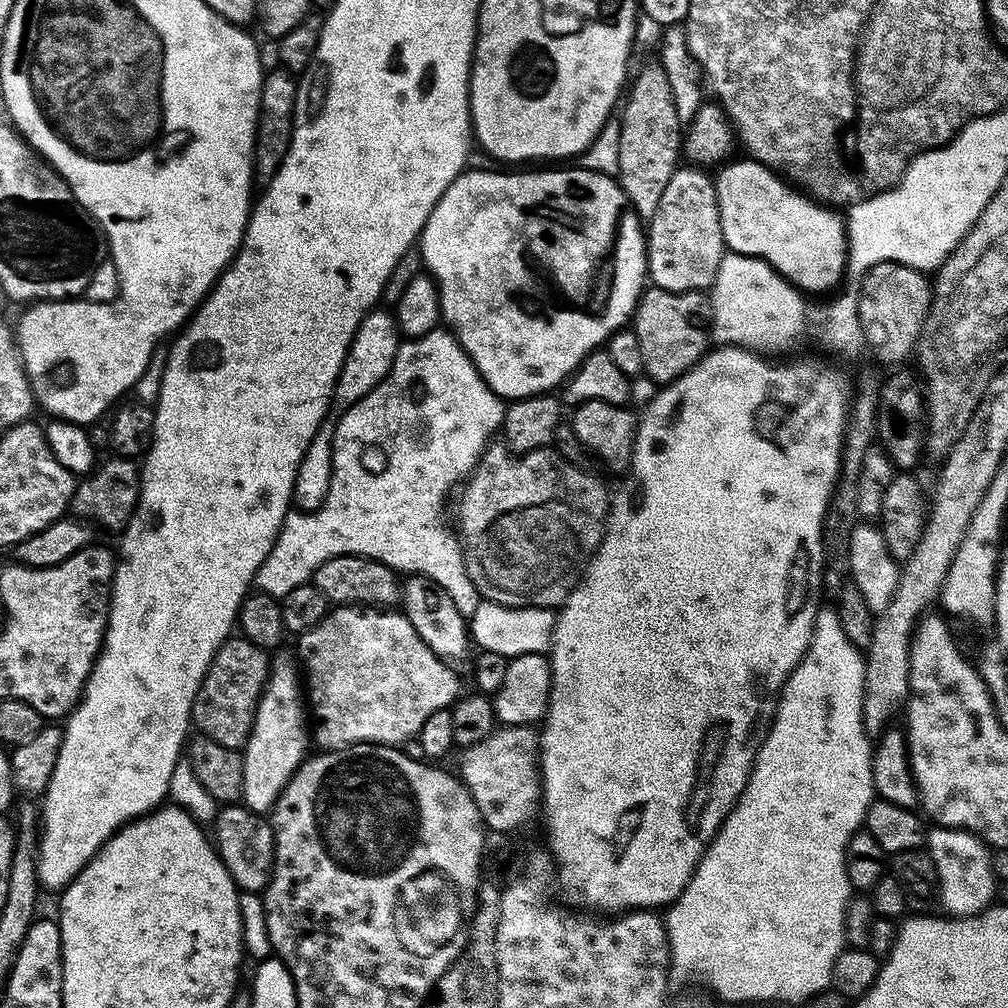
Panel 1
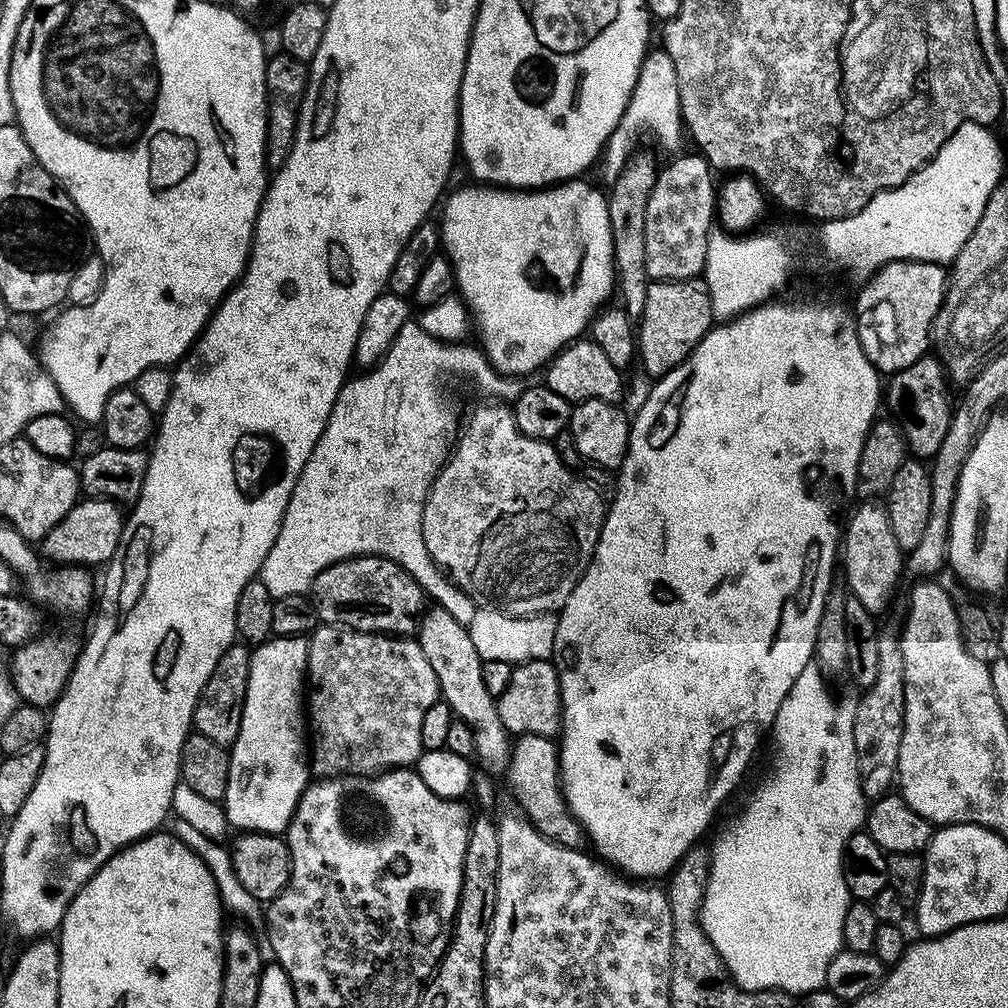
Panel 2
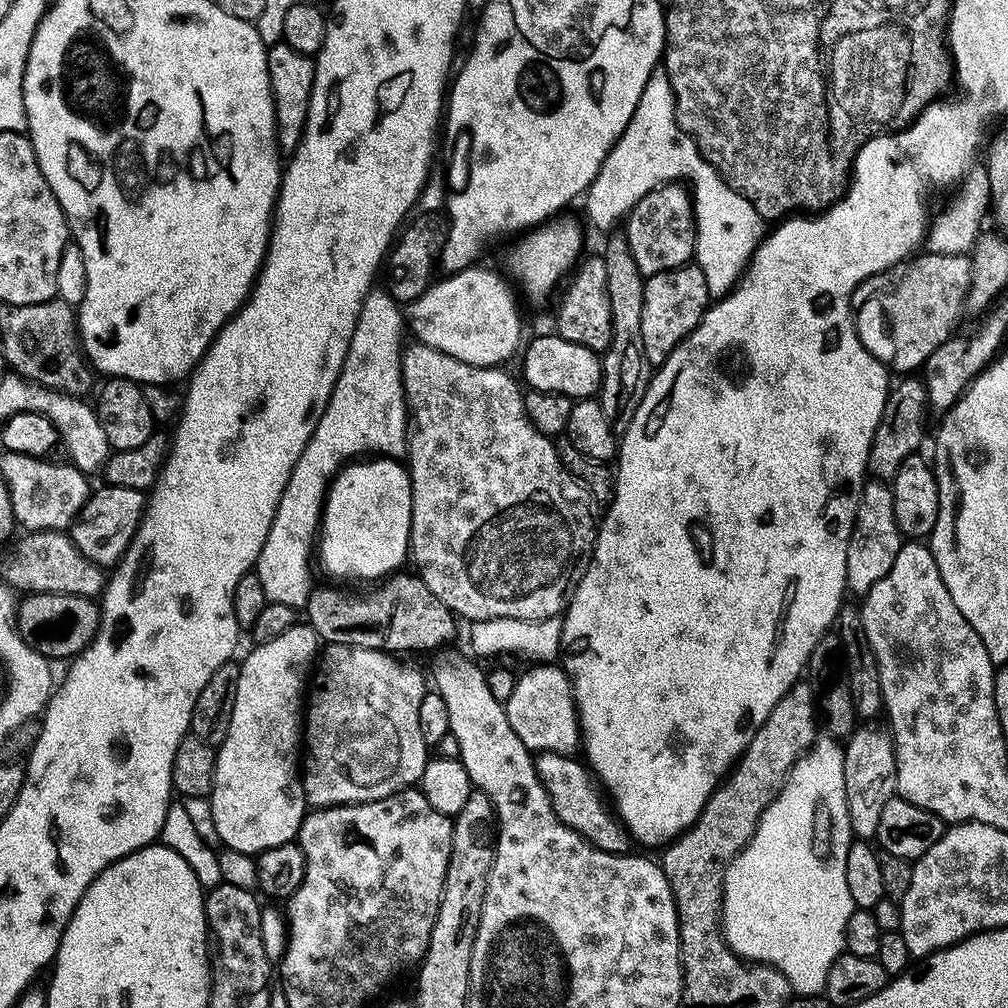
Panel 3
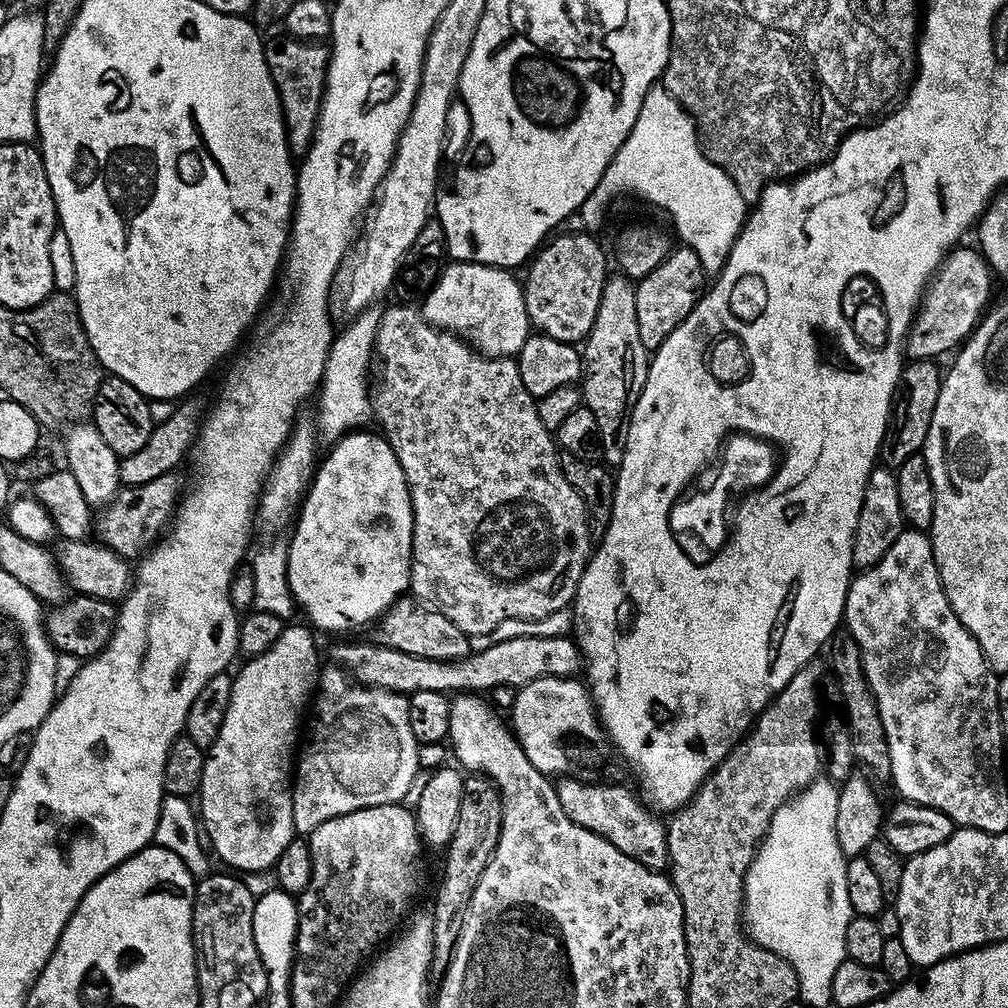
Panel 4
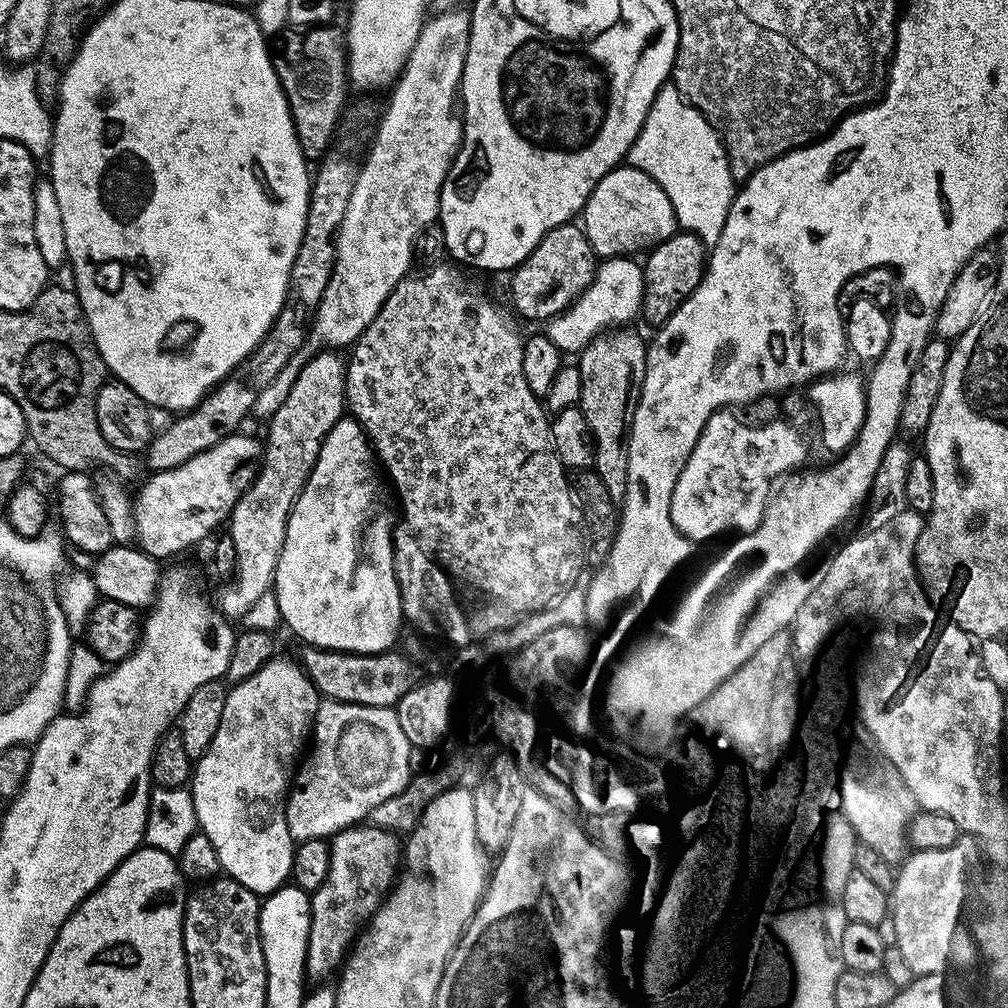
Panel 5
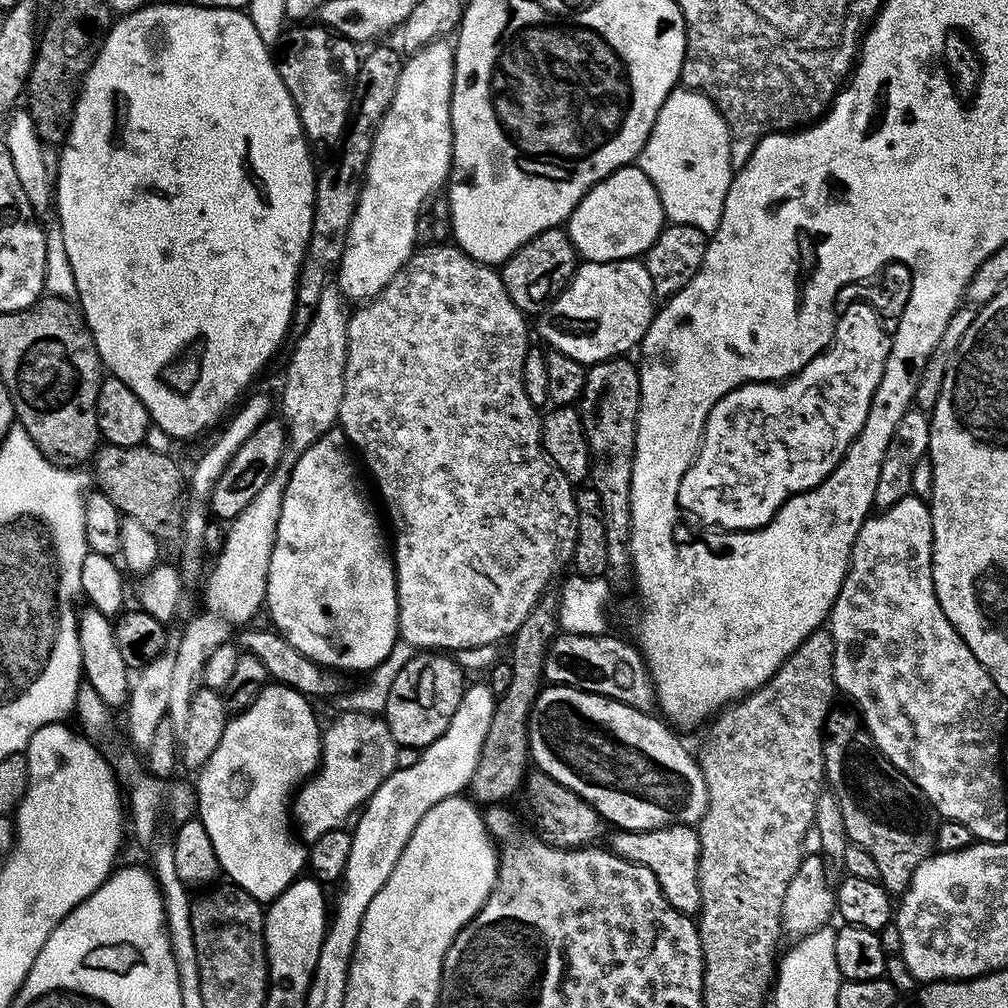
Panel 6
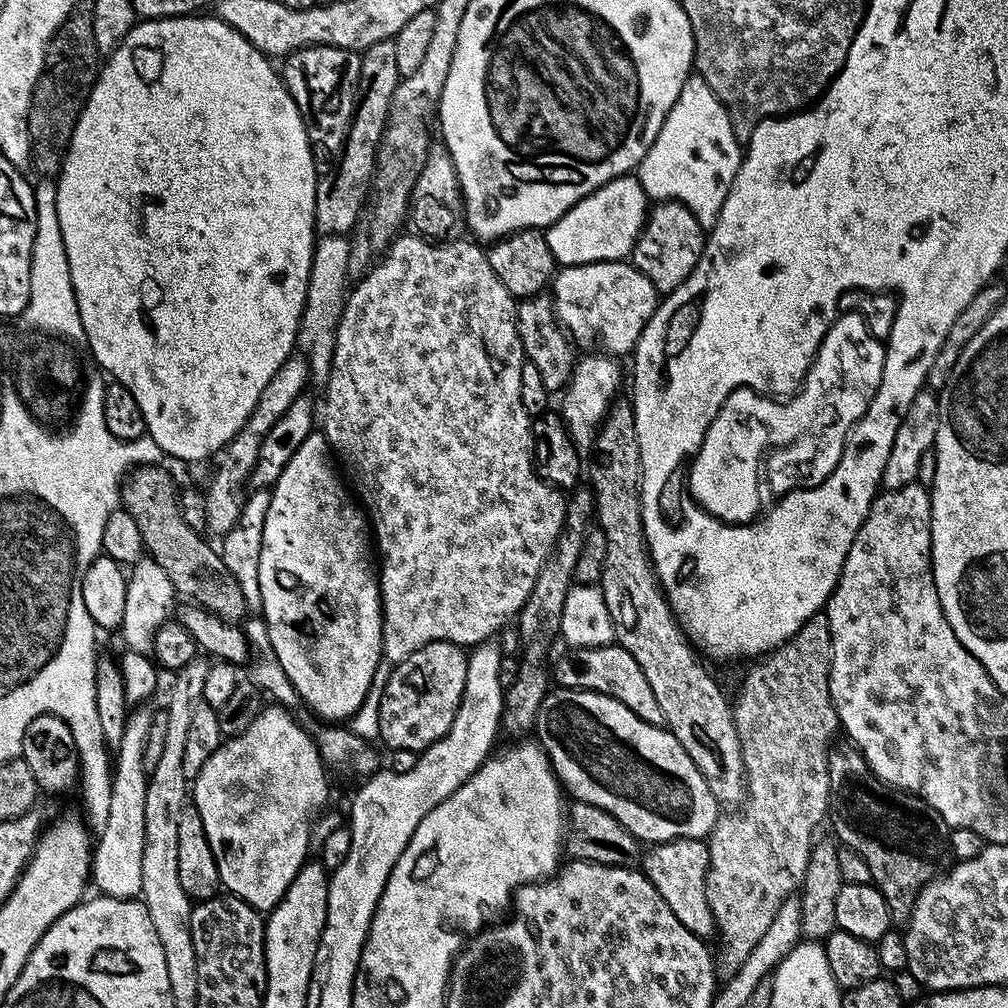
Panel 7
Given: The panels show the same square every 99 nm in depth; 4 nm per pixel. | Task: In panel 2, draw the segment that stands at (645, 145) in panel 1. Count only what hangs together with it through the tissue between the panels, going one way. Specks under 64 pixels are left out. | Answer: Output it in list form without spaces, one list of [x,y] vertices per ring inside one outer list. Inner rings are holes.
[[[643,150],[629,156],[624,169],[616,180],[611,181],[612,192],[607,193],[608,213],[610,214],[610,230],[614,246],[614,262],[616,263],[616,288],[619,303],[629,317],[638,318],[646,306],[646,290],[649,286],[646,270],[646,202],[650,202],[650,194],[654,190],[654,182],[658,175],[658,163]]]

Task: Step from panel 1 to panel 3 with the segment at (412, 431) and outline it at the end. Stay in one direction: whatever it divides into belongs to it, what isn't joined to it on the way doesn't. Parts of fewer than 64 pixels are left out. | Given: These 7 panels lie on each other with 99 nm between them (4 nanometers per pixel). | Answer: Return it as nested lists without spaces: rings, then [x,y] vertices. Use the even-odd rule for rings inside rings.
[[[387,290],[369,292],[358,314],[356,329],[350,338],[344,365],[330,394],[330,402],[326,402],[326,410],[322,418],[318,418],[318,426],[314,426],[314,434],[310,442],[306,442],[306,450],[302,450],[298,462],[294,462],[290,482],[286,482],[286,490],[282,490],[282,498],[274,514],[274,522],[270,522],[270,534],[266,534],[266,542],[256,559],[254,571],[262,582],[262,590],[269,602],[297,610],[305,607],[309,592],[314,588],[313,582],[311,583],[312,568],[314,572],[314,545],[320,531],[324,497],[328,495],[328,485],[331,484],[333,476],[345,464],[369,454],[400,458],[407,453],[410,413],[408,401],[404,398],[404,379],[400,365],[400,358],[406,347],[404,336],[406,337],[406,325],[401,305],[396,303],[396,299]]]

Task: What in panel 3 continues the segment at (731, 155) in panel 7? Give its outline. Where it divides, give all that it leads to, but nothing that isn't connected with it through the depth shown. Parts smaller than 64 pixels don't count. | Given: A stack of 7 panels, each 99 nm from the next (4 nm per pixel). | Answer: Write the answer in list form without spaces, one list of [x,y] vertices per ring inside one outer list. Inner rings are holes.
[[[657,70],[650,74],[626,130],[616,139],[610,154],[606,154],[594,182],[584,193],[584,212],[598,231],[608,234],[617,227],[616,220],[627,217],[644,193],[661,184],[680,181],[690,185],[692,209],[696,215],[694,262],[702,274],[706,274],[709,297],[727,296],[764,239],[766,222],[758,210],[750,206],[748,199],[738,194],[738,190],[724,181],[720,171],[704,160],[696,143],[678,126],[670,78],[663,70]]]

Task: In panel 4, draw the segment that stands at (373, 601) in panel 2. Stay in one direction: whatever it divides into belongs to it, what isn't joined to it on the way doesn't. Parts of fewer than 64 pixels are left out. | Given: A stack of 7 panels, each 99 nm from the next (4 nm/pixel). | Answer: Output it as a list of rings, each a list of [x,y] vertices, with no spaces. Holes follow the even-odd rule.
[[[403,596],[387,609],[370,636],[378,645],[390,646],[402,653],[431,660],[460,660],[471,653],[470,639],[460,627],[455,626],[439,612],[417,602],[413,597]]]

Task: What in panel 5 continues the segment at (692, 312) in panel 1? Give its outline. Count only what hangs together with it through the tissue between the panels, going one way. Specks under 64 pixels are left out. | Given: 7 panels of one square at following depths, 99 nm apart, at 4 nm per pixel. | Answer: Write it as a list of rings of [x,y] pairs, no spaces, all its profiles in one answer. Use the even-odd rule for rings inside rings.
[[[677,230],[672,237],[666,238],[661,244],[655,245],[647,253],[648,261],[644,260],[644,297],[642,298],[641,313],[652,326],[665,324],[694,294],[694,290],[700,285],[700,279],[704,277],[706,267],[706,245],[702,243],[693,232]]]

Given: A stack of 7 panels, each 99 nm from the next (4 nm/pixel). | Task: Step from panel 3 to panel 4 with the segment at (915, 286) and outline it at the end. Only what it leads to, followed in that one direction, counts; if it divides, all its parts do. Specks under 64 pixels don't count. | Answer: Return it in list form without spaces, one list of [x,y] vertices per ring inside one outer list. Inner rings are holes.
[[[964,247],[953,248],[936,269],[936,275],[932,277],[916,318],[912,321],[912,329],[908,331],[906,352],[909,357],[918,360],[940,358],[943,352],[951,353],[959,349],[989,307],[988,295],[992,292],[993,273],[983,252],[975,247]]]

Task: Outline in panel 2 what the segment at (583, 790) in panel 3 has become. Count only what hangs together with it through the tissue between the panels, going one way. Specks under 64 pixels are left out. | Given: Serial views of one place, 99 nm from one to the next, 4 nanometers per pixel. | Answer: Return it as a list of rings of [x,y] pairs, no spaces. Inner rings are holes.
[[[538,734],[515,737],[508,753],[506,771],[508,788],[520,803],[519,811],[544,837],[567,848],[585,847],[584,827],[572,817],[564,801],[564,790],[560,783],[560,750],[553,737]]]

